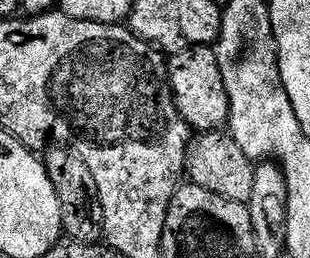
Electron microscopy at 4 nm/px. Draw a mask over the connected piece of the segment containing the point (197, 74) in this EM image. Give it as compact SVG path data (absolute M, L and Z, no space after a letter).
M211 46L188 47L167 60L172 102L192 129L203 133L221 130L228 122L228 94L222 81L215 50Z

